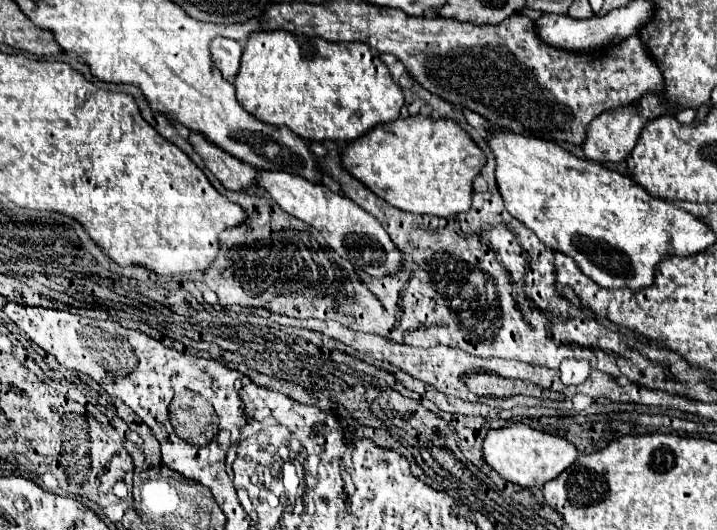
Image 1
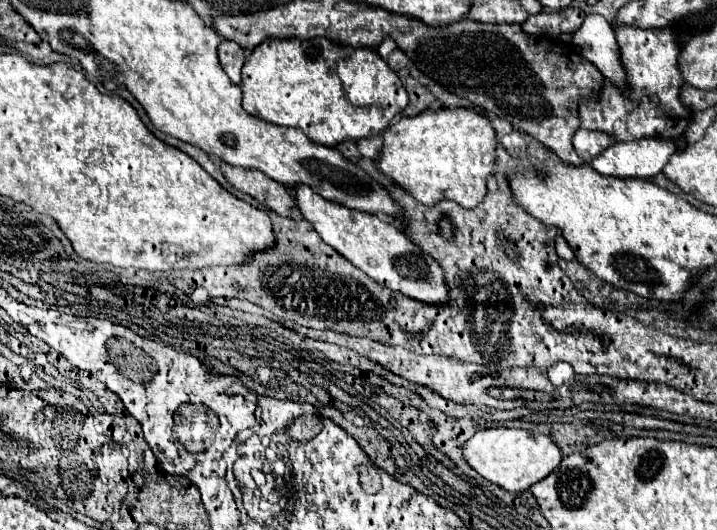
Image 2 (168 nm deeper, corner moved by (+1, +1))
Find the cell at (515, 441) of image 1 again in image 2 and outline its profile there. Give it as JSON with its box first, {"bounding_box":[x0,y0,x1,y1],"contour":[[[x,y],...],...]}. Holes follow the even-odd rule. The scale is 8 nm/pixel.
{"bounding_box":[462,428,562,492],"contour":[[[488,428],[478,430],[462,448],[464,460],[488,482],[508,490],[524,492],[532,484],[546,478],[556,464],[562,460],[560,448],[550,440],[550,436],[534,434],[524,428]]]}

